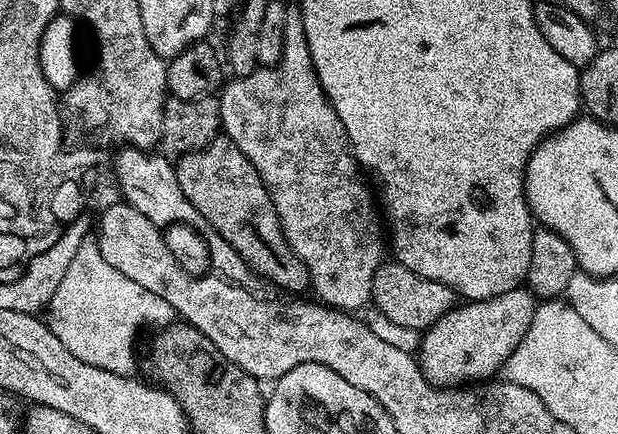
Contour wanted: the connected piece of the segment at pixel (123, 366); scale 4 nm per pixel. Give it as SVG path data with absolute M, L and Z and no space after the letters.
M92 238L78 246L78 254L74 254L66 274L62 274L62 282L58 282L58 290L54 290L54 298L46 309L48 327L70 354L82 358L82 362L90 366L131 377L137 375L132 347L140 327L156 324L157 329L166 328L176 319L176 311L166 298L158 298L158 294L146 290L146 286L130 282L122 270L110 266Z

